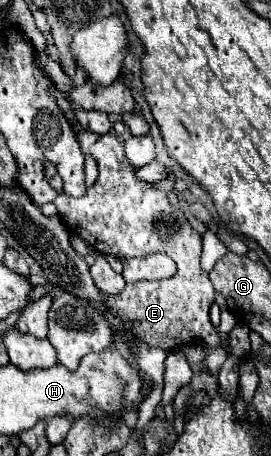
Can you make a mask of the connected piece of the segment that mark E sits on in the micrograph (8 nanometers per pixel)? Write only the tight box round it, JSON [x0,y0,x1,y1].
[52,87,220,351]

